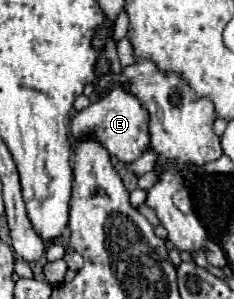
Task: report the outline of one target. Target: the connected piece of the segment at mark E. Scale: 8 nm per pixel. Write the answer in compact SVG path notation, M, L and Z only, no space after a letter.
M123 86L113 88L105 98L91 102L85 110L81 110L71 122L71 132L75 138L83 134L97 136L97 140L101 140L101 144L109 148L111 156L117 156L121 162L133 162L143 152L149 150L149 114L139 102L139 98L133 96L129 90L125 90Z

